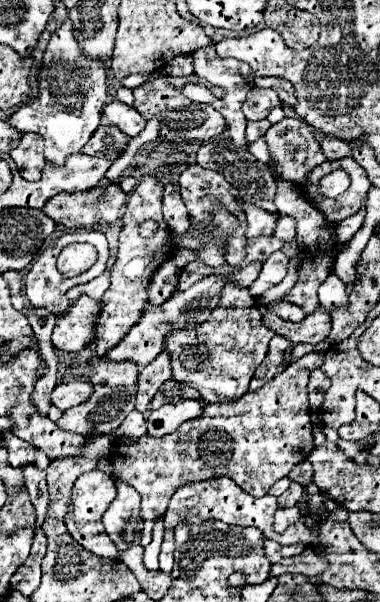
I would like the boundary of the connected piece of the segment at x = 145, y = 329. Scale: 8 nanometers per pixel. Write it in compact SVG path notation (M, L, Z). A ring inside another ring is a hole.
M253 262L253 264L247 264L247 266L241 266L237 268L233 274L229 276L221 276L221 274L213 274L213 276L207 276L203 280L199 280L197 284L193 284L193 288L185 290L185 292L177 292L173 294L165 304L161 306L153 306L153 304L147 304L145 306L145 312L139 320L139 324L135 324L129 334L121 340L119 346L115 346L113 350L109 350L107 358L111 360L133 360L135 364L139 364L141 368L145 364L149 364L151 360L157 358L157 354L163 350L163 344L165 344L165 338L173 332L173 330L185 330L185 328L193 328L193 326L199 326L203 324L209 314L219 306L219 300L221 300L221 288L225 284L237 284L239 288L247 288L251 286L257 276L261 272L261 262Z

